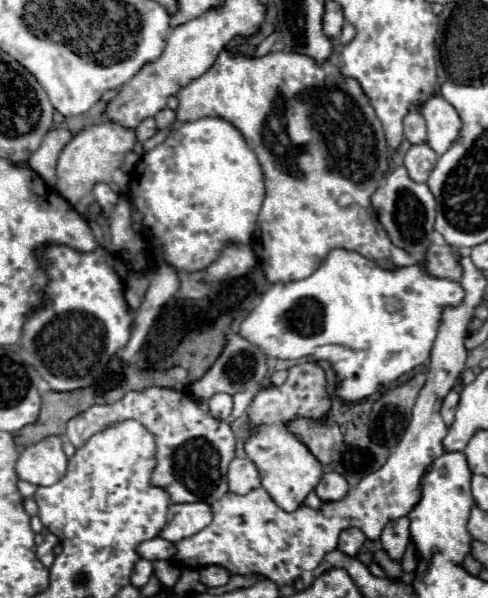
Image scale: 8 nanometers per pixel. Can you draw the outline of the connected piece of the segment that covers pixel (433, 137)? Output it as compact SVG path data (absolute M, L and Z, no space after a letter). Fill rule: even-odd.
M441 95L431 97L423 105L423 117L427 121L427 143L435 153L443 155L461 131L461 117L451 103L447 103Z

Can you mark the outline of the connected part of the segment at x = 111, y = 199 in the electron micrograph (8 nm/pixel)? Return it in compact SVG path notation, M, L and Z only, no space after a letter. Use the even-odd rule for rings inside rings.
M99 183L99 185L95 185L95 189L93 189L93 199L101 205L103 213L107 215L107 213L111 213L111 211L115 209L117 199L119 199L119 193L115 193L107 183Z

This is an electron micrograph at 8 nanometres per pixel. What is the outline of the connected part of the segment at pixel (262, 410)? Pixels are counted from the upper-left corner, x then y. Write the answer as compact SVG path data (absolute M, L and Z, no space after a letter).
M299 363L287 371L287 379L281 385L267 385L259 389L247 407L249 437L243 445L247 457L257 465L261 485L271 495L271 499L285 511L295 511L303 499L315 489L319 477L323 475L321 463L299 441L287 427L294 419L323 421L331 409L331 399L327 395L327 377L323 367L317 363Z

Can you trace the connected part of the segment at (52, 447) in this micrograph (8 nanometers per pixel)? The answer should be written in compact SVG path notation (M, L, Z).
M47 437L21 451L17 475L33 485L55 485L67 471L67 455L61 451L61 437Z

